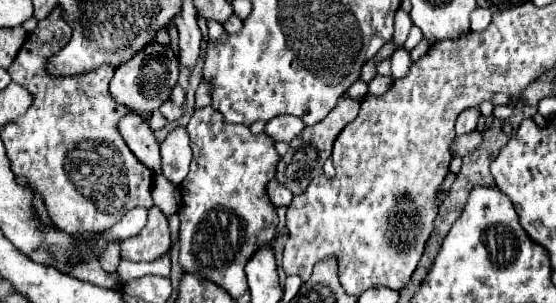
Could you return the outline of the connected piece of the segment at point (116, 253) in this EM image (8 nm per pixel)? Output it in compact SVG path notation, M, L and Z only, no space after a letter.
M118 241L110 243L110 247L104 251L104 253L96 253L100 265L104 271L108 273L116 273L118 269L118 263L120 263L120 247L118 247Z

